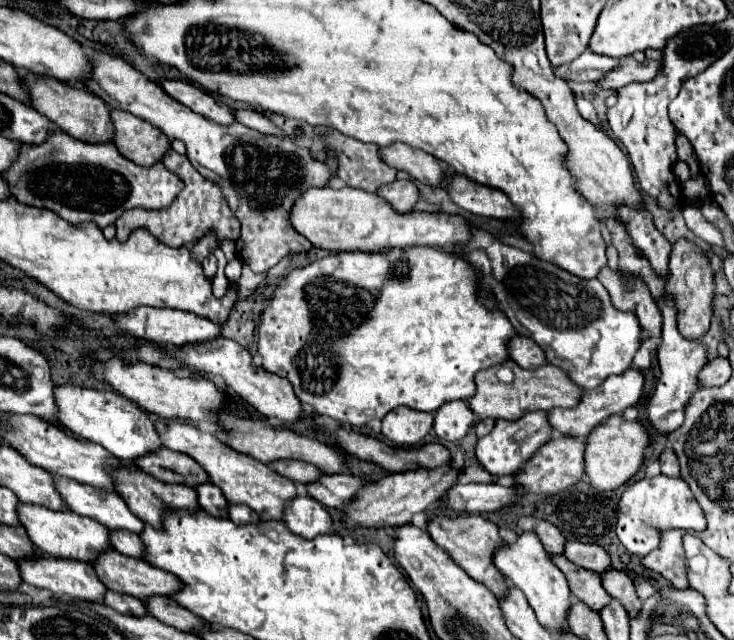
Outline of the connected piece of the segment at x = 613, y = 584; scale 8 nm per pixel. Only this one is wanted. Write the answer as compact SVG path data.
M610 568L602 576L602 584L604 584L604 590L612 598L616 598L616 600L622 602L622 606L628 610L630 618L636 618L638 616L638 612L642 610L642 602L636 596L636 588L634 588L632 580L624 572L618 572L618 570Z

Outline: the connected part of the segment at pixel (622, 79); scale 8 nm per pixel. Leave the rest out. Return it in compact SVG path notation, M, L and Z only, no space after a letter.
M626 56L620 58L618 68L614 68L602 80L598 80L598 86L604 90L618 90L632 82L648 82L660 72L660 66L662 66L660 60L636 62L632 56Z

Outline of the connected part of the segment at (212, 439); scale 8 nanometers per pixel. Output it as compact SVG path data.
M168 422L164 432L160 432L160 440L166 448L182 452L194 458L208 474L210 482L216 484L230 504L246 504L250 506L260 520L282 520L284 506L290 498L296 496L296 486L292 480L276 474L266 464L254 460L252 456L234 452L224 442L220 442L214 434L206 434L184 422Z

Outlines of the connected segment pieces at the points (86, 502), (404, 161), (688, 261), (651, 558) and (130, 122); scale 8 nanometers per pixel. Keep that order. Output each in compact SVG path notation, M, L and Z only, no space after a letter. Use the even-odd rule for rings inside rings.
M54 478L54 488L72 512L88 516L110 530L122 528L140 534L144 528L144 522L128 510L116 492L102 492L100 488L90 488L66 478Z
M392 144L390 148L380 148L380 156L382 160L386 160L386 164L396 170L408 172L418 182L430 186L438 186L442 182L444 172L440 162L422 150L410 148L406 144Z
M678 240L670 254L670 270L666 280L666 292L674 300L678 310L678 330L686 340L700 340L708 328L714 314L714 274L702 250L688 240Z
M666 532L662 546L646 558L640 560L640 564L648 570L654 570L662 574L668 582L672 582L674 588L682 590L688 586L686 580L686 560L684 560L684 548L682 548L682 534Z
M112 110L114 120L114 146L118 152L138 166L152 166L162 160L170 148L166 134L146 120L132 116L130 112Z

